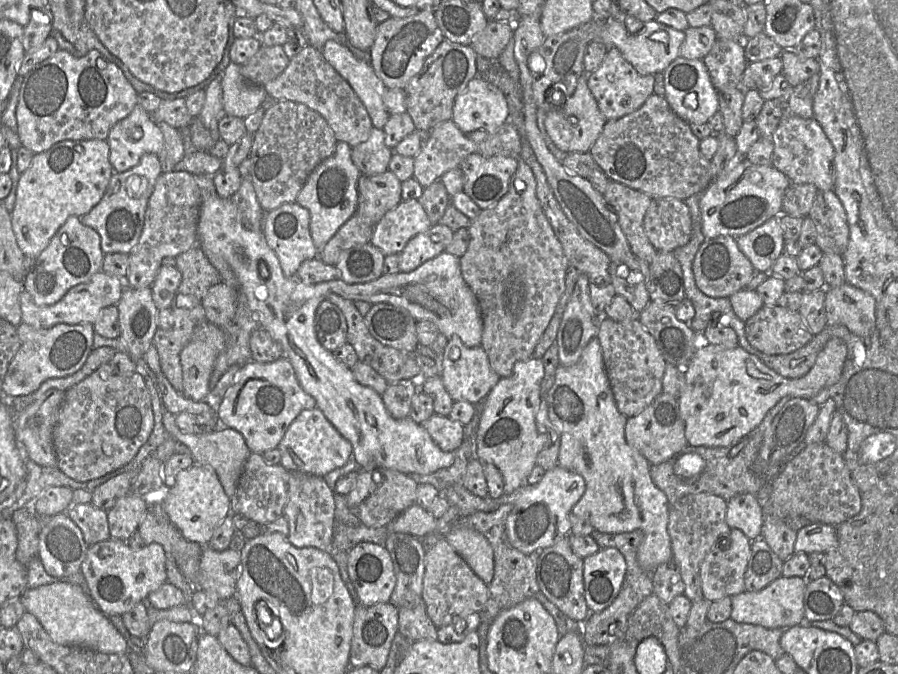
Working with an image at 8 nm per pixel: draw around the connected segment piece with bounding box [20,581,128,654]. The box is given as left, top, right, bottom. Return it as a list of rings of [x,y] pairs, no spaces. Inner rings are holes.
[[[57,582],[37,588],[27,588],[20,601],[25,611],[34,615],[51,639],[61,645],[72,645],[89,648],[102,653],[127,654],[128,645],[113,625],[79,585]]]

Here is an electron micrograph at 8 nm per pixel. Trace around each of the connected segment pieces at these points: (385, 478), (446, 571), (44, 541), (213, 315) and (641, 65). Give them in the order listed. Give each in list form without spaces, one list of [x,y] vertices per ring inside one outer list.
[[[374,467],[358,473],[355,485],[346,495],[346,504],[352,514],[367,527],[387,527],[400,513],[416,504],[417,483],[411,476],[383,467]]]
[[[440,539],[426,551],[422,600],[436,628],[450,624],[453,616],[481,612],[489,598],[489,588],[465,560],[445,540]]]
[[[66,513],[52,516],[38,538],[38,557],[49,575],[66,577],[80,571],[89,546]]]
[[[224,282],[210,287],[202,306],[206,319],[219,328],[226,328],[236,311],[237,290]]]
[[[606,18],[600,39],[596,41],[602,42],[608,48],[617,48],[640,75],[655,75],[663,73],[680,56],[680,47],[684,40],[685,31],[673,29],[657,20],[647,22],[640,31],[631,33],[622,22]]]

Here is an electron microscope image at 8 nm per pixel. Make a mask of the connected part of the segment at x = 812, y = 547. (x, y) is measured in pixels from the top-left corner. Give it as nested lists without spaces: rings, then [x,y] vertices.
[[[810,523],[797,531],[794,550],[796,553],[825,553],[837,545],[836,528],[822,523]]]

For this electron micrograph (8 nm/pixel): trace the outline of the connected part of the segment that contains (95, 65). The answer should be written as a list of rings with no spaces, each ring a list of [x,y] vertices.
[[[58,49],[24,76],[16,107],[17,134],[22,147],[34,154],[47,151],[63,140],[106,140],[113,125],[126,118],[137,103],[138,93],[123,72],[101,53],[91,50],[83,57],[75,57],[66,50]]]

